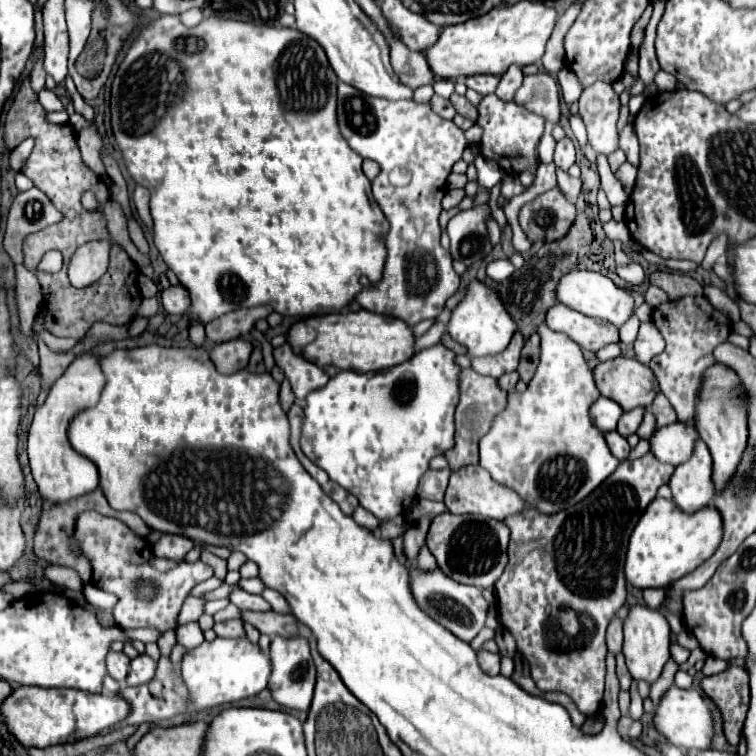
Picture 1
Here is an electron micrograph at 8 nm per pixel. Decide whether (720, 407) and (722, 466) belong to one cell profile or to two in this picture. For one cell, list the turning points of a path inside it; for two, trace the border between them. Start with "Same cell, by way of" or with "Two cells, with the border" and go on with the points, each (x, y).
Same cell, by way of (713, 432)

